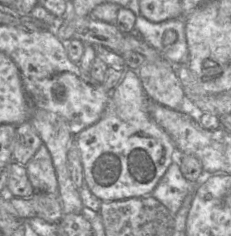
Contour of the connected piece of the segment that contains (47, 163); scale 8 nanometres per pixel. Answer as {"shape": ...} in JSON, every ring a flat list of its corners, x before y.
{"shape":[[43,143,31,160,26,164,28,178,35,191,58,193,59,186,52,157]]}

